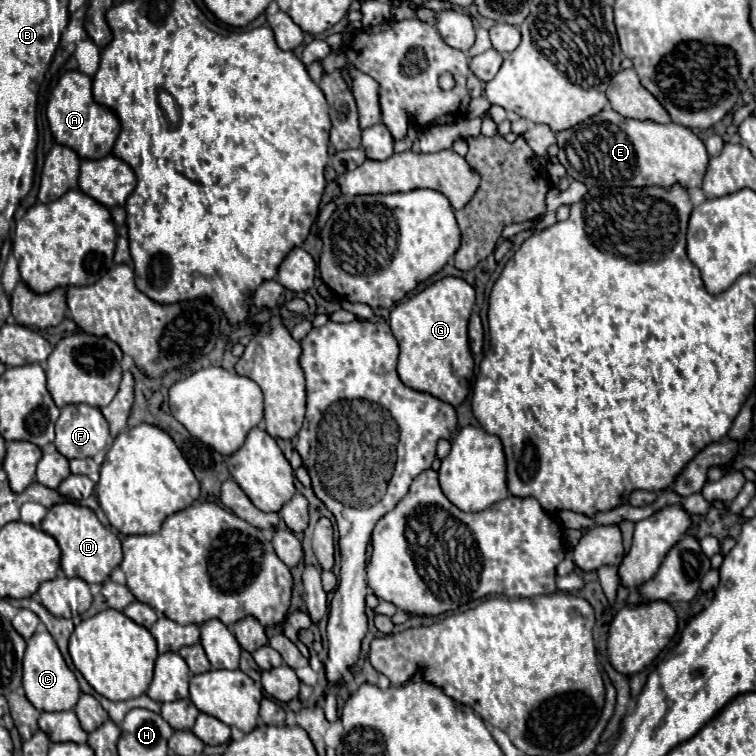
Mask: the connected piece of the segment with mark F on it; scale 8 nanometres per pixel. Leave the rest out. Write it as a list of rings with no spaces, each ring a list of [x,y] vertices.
[[[66,405],[56,421],[56,449],[68,457],[94,457],[110,439],[108,423],[98,407]]]

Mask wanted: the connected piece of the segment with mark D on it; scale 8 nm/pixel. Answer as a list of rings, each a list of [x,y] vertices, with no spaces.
[[[56,503],[48,509],[40,527],[58,541],[62,549],[60,567],[66,577],[80,577],[86,583],[104,583],[110,577],[112,569],[122,561],[120,539],[108,531],[88,507],[76,503]]]

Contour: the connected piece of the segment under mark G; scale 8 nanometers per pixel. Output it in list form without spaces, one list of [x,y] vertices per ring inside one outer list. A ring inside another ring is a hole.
[[[444,277],[390,311],[390,329],[400,345],[398,375],[418,391],[426,391],[458,407],[474,375],[474,359],[468,347],[468,319],[474,305],[474,287],[460,277]]]

